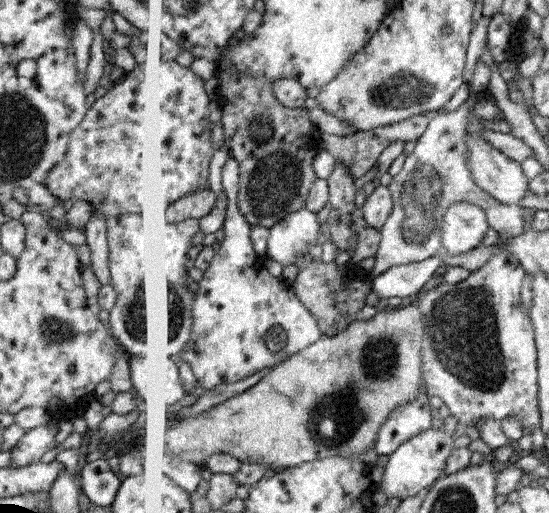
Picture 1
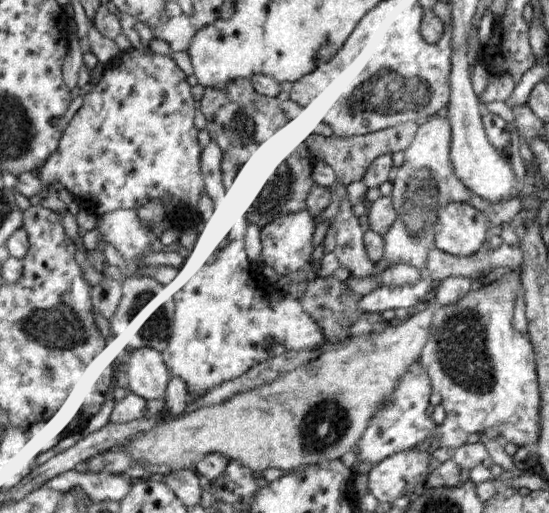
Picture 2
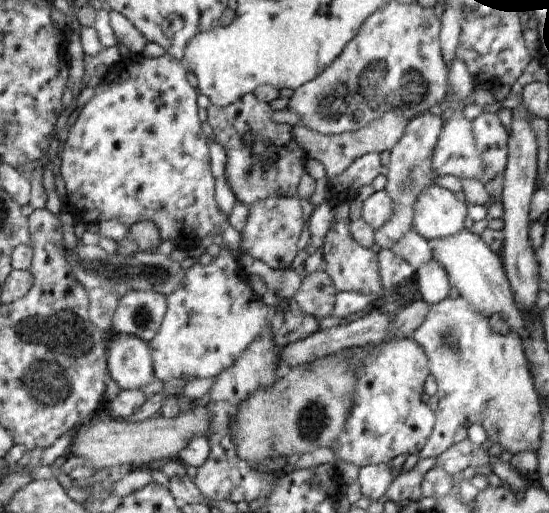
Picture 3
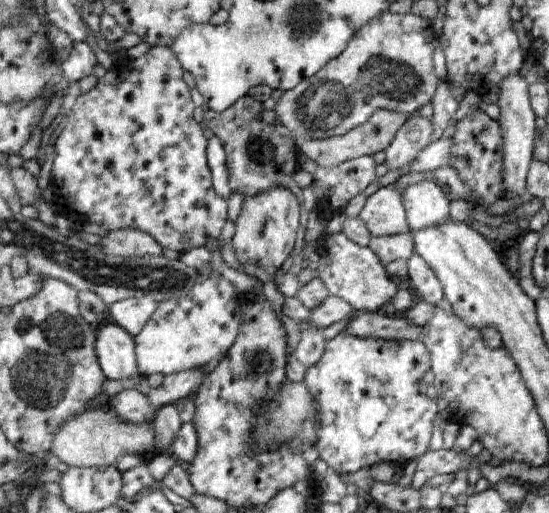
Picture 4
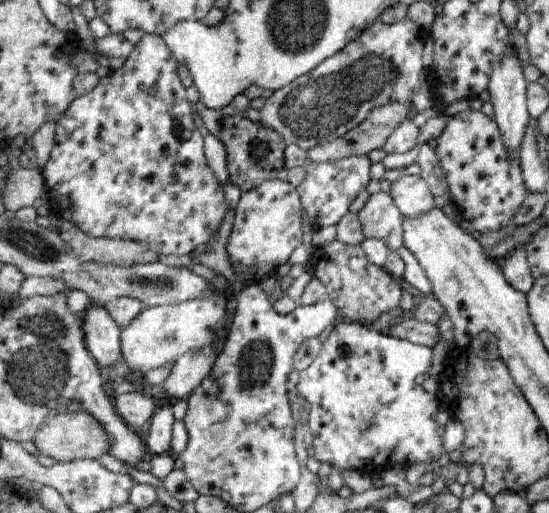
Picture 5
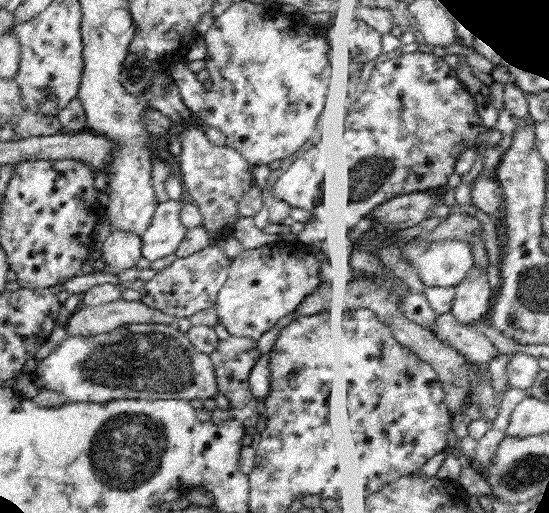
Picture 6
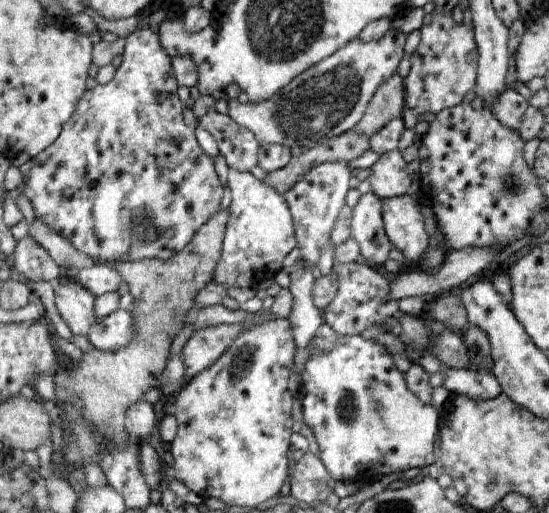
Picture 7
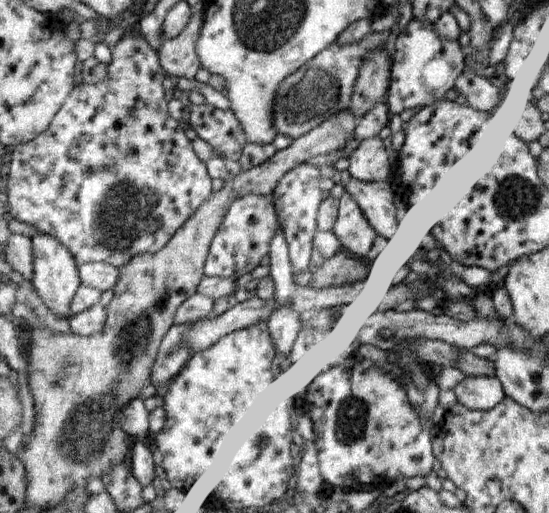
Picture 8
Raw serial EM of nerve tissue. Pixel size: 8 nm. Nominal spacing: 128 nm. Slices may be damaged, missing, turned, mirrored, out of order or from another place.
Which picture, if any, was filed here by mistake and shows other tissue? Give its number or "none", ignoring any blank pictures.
none

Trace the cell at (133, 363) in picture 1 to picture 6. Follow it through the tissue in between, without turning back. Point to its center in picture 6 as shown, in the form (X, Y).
(471, 296)

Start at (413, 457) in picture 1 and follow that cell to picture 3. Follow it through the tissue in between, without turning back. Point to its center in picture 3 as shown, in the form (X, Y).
(374, 479)

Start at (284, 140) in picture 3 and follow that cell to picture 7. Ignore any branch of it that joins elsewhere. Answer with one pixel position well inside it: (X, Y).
(241, 148)

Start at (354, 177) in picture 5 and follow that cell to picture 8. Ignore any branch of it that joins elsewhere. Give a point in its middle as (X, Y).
(298, 197)

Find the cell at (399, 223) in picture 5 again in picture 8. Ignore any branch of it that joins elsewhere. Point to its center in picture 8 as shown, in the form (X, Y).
(353, 229)

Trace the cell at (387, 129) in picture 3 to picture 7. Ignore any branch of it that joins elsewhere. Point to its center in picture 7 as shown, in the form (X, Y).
(387, 102)

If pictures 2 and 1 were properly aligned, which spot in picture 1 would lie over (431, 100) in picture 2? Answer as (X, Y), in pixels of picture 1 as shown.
(435, 96)

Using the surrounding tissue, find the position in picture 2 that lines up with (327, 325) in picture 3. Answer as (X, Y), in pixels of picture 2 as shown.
(334, 332)

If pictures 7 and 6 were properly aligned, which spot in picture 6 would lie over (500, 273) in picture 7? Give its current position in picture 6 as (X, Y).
(79, 124)

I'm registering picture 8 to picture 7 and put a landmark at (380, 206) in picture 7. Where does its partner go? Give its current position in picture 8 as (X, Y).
(369, 198)

